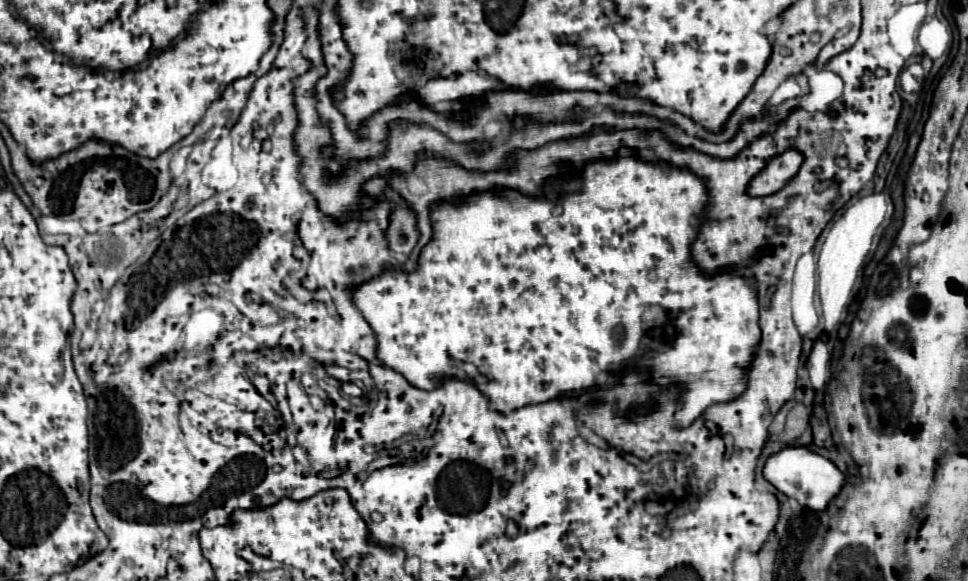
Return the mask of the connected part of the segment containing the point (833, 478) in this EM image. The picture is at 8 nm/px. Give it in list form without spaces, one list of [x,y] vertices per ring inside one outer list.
[[[786,446],[780,452],[774,452],[762,470],[762,476],[788,498],[796,498],[798,504],[810,510],[826,510],[828,502],[840,492],[844,484],[844,474],[824,456],[804,448],[804,446]]]

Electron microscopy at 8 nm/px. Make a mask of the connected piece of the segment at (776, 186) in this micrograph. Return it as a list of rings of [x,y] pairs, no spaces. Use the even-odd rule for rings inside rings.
[[[788,148],[786,152],[770,158],[766,162],[766,168],[762,168],[762,172],[758,172],[754,180],[750,180],[746,194],[748,196],[770,196],[778,192],[788,180],[796,176],[802,162],[804,162],[804,156],[796,148]]]

